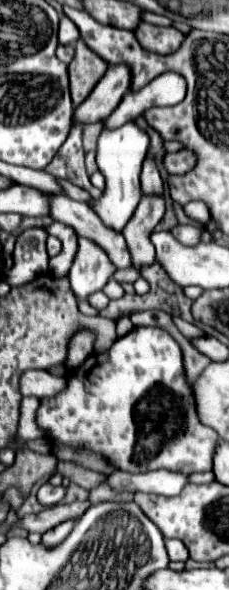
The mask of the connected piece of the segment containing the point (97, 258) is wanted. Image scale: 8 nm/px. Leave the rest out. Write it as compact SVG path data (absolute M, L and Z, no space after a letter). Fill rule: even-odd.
M79 237L79 249L68 272L73 295L87 299L91 293L101 291L113 273L115 265L109 261L107 253L89 239Z

